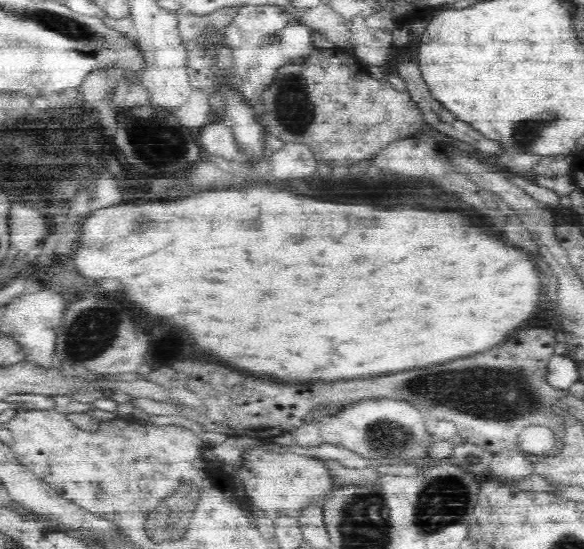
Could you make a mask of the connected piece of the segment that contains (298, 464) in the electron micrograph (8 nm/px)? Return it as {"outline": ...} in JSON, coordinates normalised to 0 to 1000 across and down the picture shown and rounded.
{"outline":[[[443,818],[420,821],[414,831],[413,872],[423,891],[423,902],[433,905],[437,920],[450,923],[457,938],[467,945],[474,927],[491,927],[495,938],[509,942],[515,923],[539,909],[553,911],[558,894],[577,883],[568,883],[563,862],[551,840],[517,831],[510,821],[495,818],[490,825],[454,823]]]}

